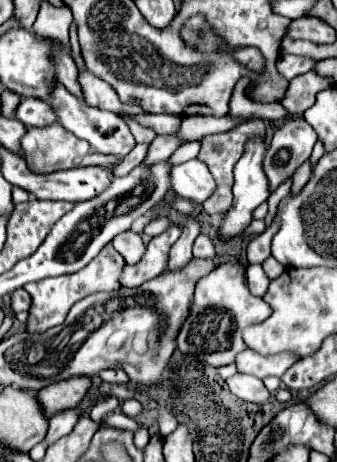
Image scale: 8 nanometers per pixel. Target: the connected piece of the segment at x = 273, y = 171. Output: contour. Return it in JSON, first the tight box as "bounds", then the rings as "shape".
{"bounds":[265,119,317,191],"shape":[[[287,119],[273,135],[269,151],[265,155],[265,175],[269,179],[271,191],[289,179],[293,171],[309,159],[313,145],[317,141],[317,133],[313,127],[301,119]]]}

